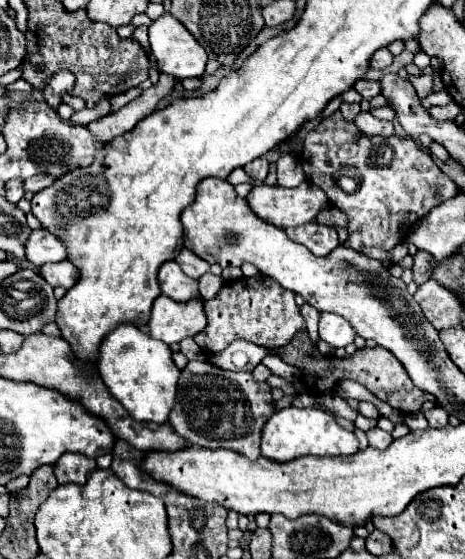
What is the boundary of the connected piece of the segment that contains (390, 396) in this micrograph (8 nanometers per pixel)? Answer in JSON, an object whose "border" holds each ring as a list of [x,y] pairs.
{"border":[[[302,331],[298,333],[292,343],[288,343],[284,349],[280,349],[280,357],[290,363],[296,365],[304,371],[304,385],[308,387],[308,393],[318,395],[320,391],[328,391],[334,387],[336,381],[340,379],[354,379],[358,383],[362,383],[370,393],[374,393],[380,401],[388,403],[390,407],[402,411],[402,413],[418,413],[422,409],[422,403],[428,401],[428,393],[420,391],[418,387],[412,385],[404,365],[388,351],[382,347],[374,347],[374,349],[358,349],[354,355],[348,355],[344,359],[338,357],[324,357],[308,339],[308,333]]]}

